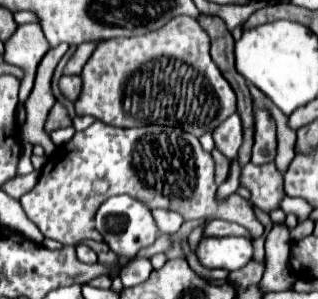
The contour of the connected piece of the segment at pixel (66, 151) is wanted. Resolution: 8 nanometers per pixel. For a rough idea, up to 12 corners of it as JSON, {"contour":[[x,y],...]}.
{"contour":[[101,120],[59,146],[21,196],[63,246],[127,194],[185,220],[263,234],[251,204],[217,200],[215,162],[171,126]]}

